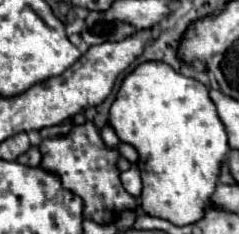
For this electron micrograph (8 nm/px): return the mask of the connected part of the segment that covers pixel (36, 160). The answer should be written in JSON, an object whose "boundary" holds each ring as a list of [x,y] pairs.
{"boundary":[[[31,147],[27,153],[23,153],[19,159],[19,163],[23,165],[31,165],[31,167],[39,167],[41,165],[41,153],[39,153],[39,147]]]}

